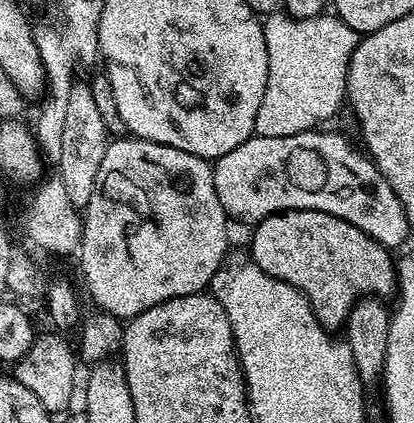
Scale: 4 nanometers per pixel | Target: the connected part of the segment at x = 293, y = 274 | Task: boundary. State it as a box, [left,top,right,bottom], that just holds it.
[251,210,397,329]

